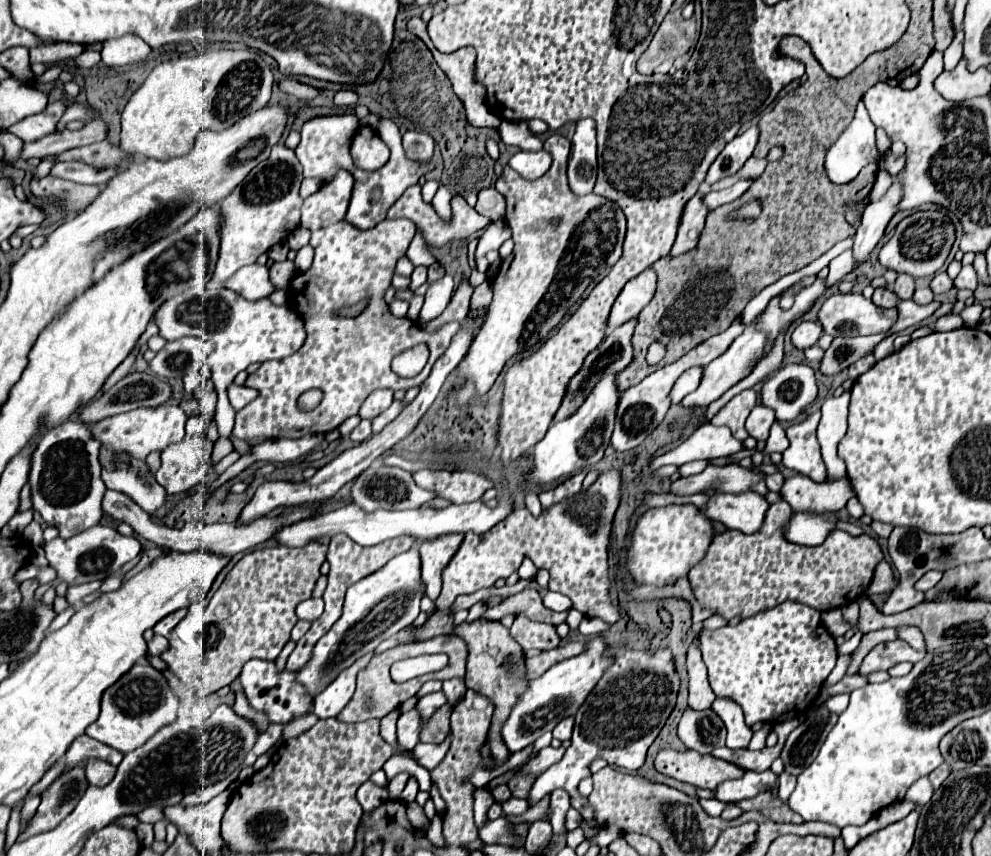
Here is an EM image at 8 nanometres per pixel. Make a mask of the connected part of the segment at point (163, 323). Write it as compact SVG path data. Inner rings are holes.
M188 288L170 300L166 300L152 316L158 326L158 334L166 340L178 340L182 336L212 336L214 352L210 354L212 380L218 390L216 404L216 422L218 434L228 438L234 428L236 410L228 402L228 386L234 382L234 376L246 370L252 362L280 360L294 354L306 338L304 322L300 314L288 306L274 306L268 298L250 302L236 294L230 288L204 288L200 294L194 294L194 288Z

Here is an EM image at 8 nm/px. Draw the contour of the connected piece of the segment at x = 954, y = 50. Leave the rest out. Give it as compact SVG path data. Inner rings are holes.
M964 30L956 32L952 44L946 48L946 52L944 52L944 68L950 70L962 58L962 42L964 42Z

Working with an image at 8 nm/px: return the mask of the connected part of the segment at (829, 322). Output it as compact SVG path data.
M836 292L826 298L818 312L818 320L824 326L824 332L830 336L872 336L884 334L892 328L898 318L898 308L880 308L872 300L866 300L862 294L842 294Z

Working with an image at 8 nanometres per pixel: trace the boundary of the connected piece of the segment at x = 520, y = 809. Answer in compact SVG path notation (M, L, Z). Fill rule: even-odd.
M512 796L512 798L508 798L506 802L502 802L502 812L504 812L506 816L520 816L520 814L524 814L526 810L528 810L528 802L526 802L524 798Z

